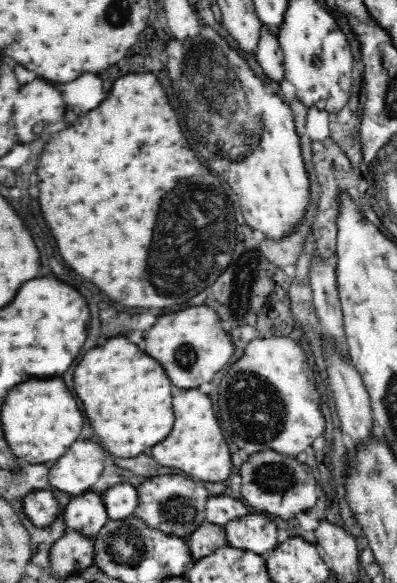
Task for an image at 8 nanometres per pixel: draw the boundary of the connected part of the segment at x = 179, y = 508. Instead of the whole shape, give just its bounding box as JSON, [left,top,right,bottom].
[132,475,207,538]

